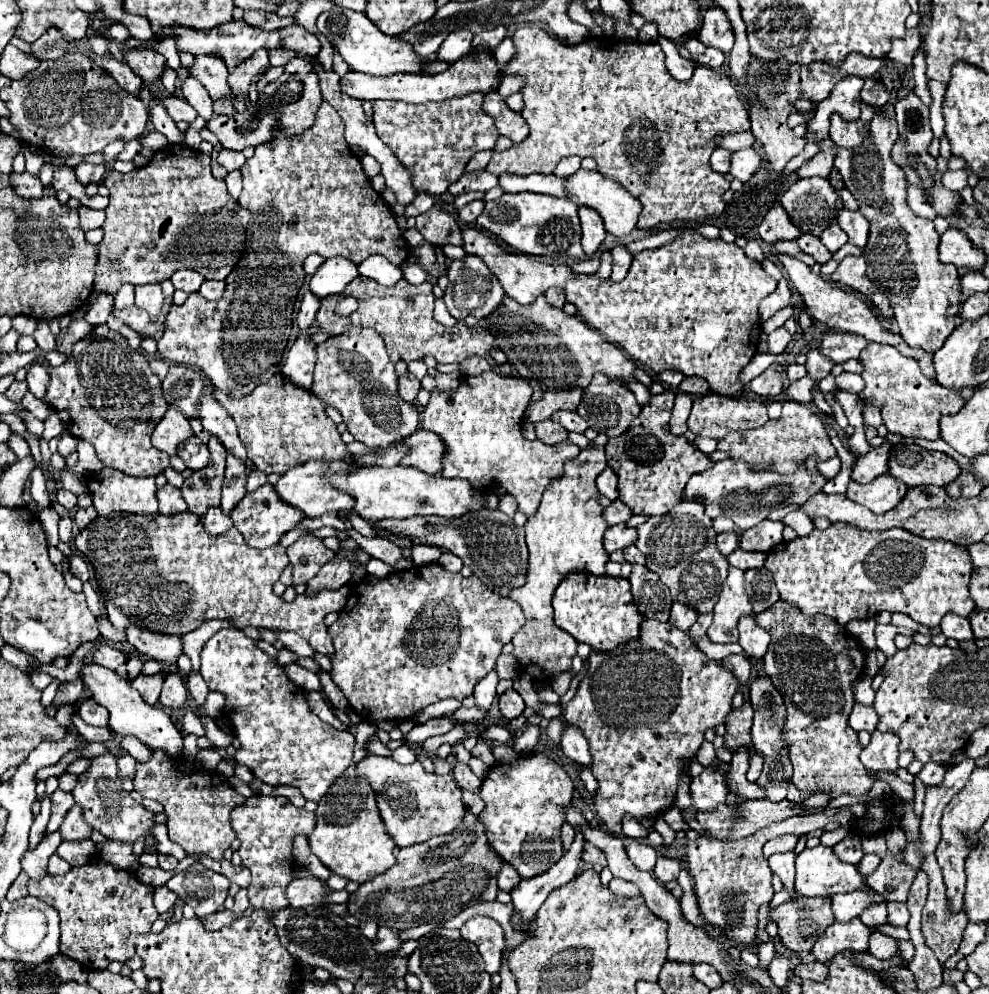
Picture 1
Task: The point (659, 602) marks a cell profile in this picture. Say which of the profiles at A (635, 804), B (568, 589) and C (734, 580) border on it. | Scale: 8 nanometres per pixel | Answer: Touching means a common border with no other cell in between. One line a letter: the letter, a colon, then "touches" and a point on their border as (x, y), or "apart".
A: touches (656, 619)
B: touches (633, 600)
C: apart

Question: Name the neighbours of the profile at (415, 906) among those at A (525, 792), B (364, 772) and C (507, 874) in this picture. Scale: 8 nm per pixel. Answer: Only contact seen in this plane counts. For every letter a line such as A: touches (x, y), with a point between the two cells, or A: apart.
A: touches (487, 838)
B: touches (435, 836)
C: touches (495, 875)

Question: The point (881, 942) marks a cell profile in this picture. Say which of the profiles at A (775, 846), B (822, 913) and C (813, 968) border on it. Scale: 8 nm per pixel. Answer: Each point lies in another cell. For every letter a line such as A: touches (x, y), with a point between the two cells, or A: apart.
A: apart
B: apart
C: apart

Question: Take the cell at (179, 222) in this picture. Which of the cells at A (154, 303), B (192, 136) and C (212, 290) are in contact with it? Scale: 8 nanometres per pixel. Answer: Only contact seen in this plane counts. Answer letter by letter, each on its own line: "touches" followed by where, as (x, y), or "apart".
A: touches (148, 283)
B: touches (190, 147)
C: touches (215, 280)

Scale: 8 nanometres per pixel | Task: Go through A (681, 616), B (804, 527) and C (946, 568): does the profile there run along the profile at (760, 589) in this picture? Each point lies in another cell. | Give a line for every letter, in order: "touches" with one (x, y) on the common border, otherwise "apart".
A: apart
B: apart
C: touches (773, 581)

